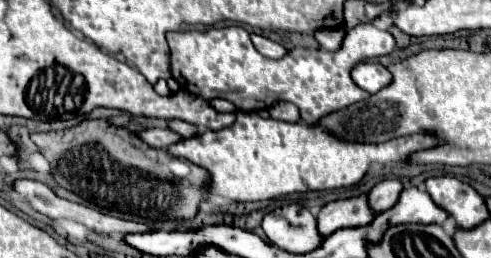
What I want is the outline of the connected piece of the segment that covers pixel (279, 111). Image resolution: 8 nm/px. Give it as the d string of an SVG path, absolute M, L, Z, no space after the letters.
M279 101L279 103L271 105L269 113L277 121L287 121L287 123L299 121L299 109L293 103L287 103L287 101Z

